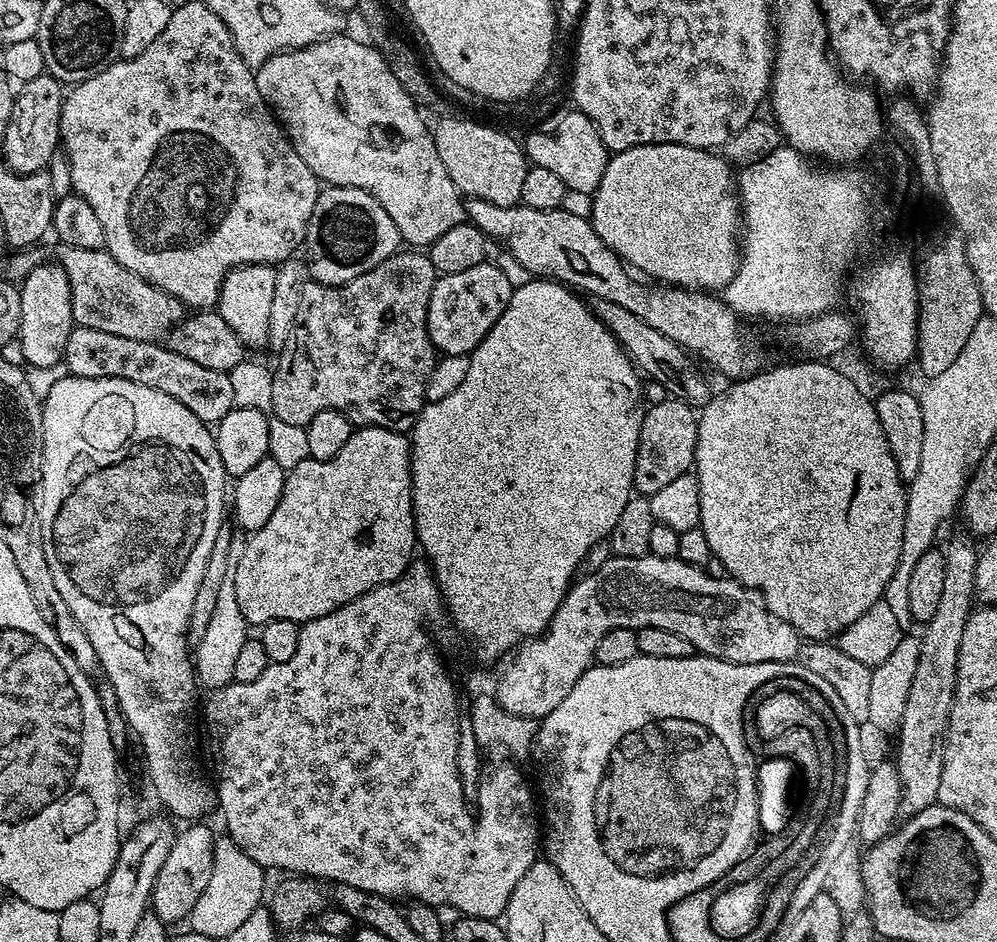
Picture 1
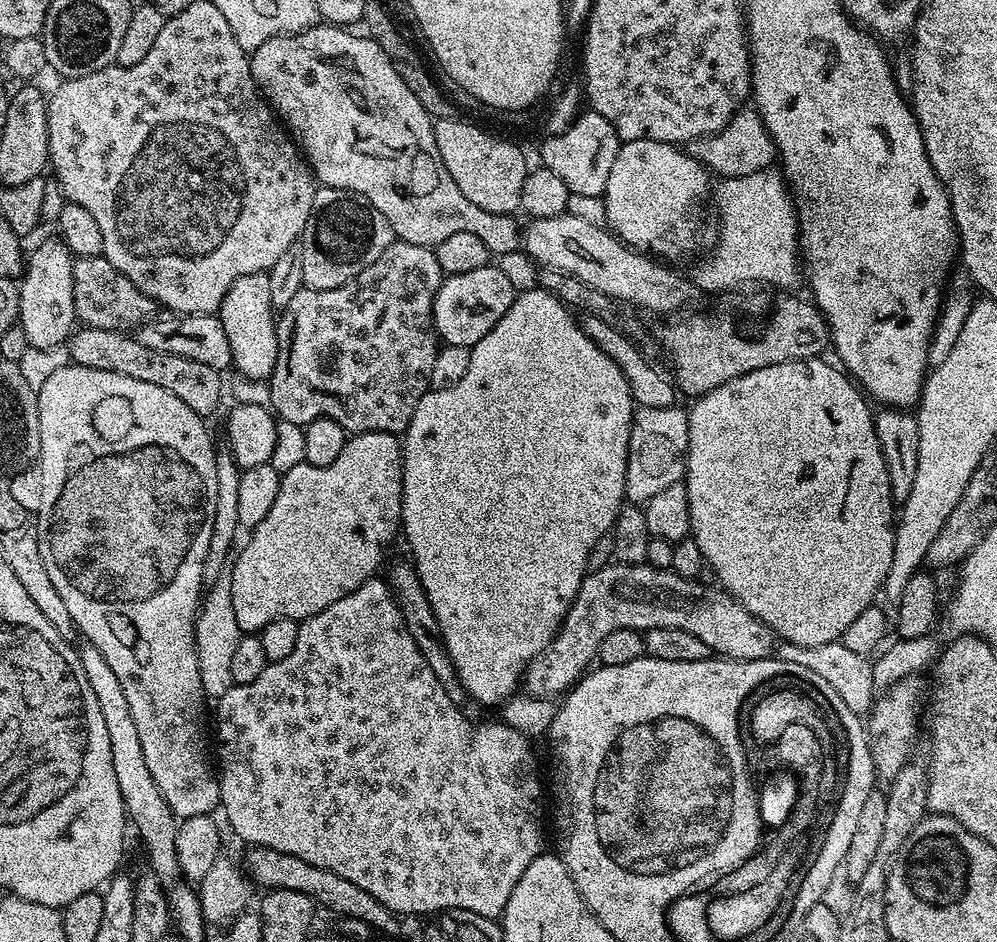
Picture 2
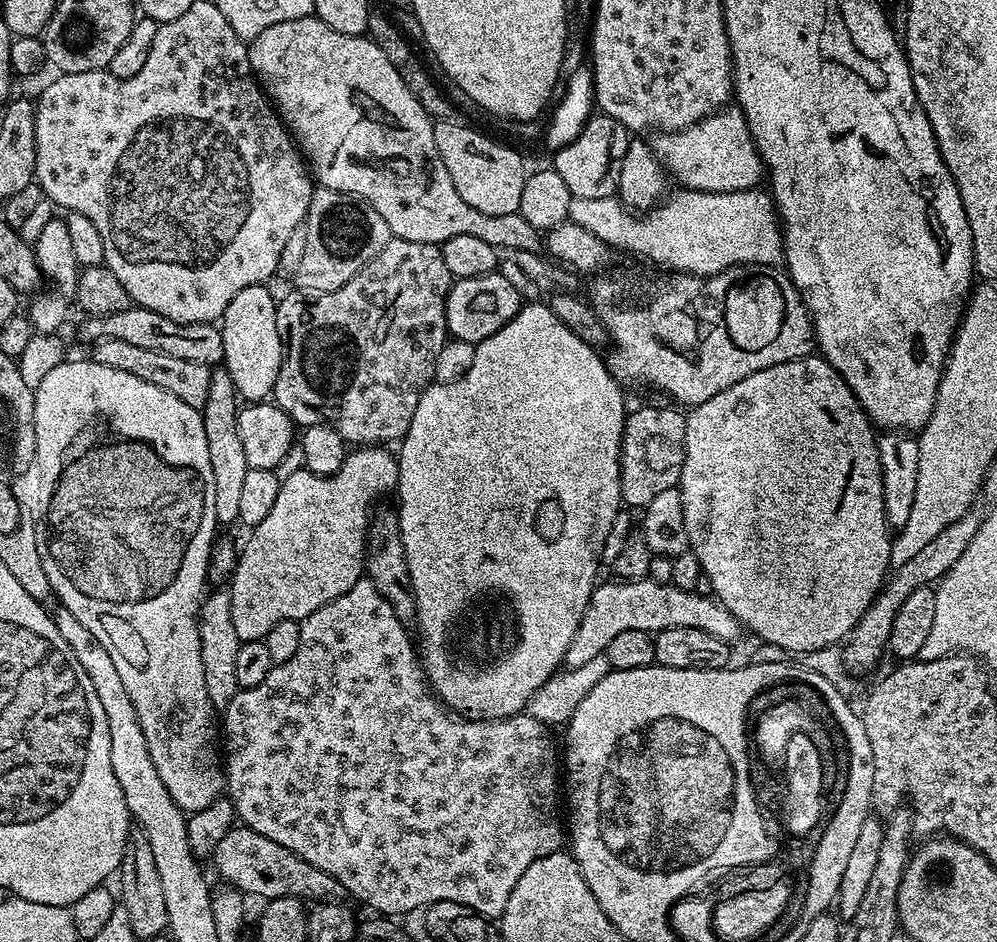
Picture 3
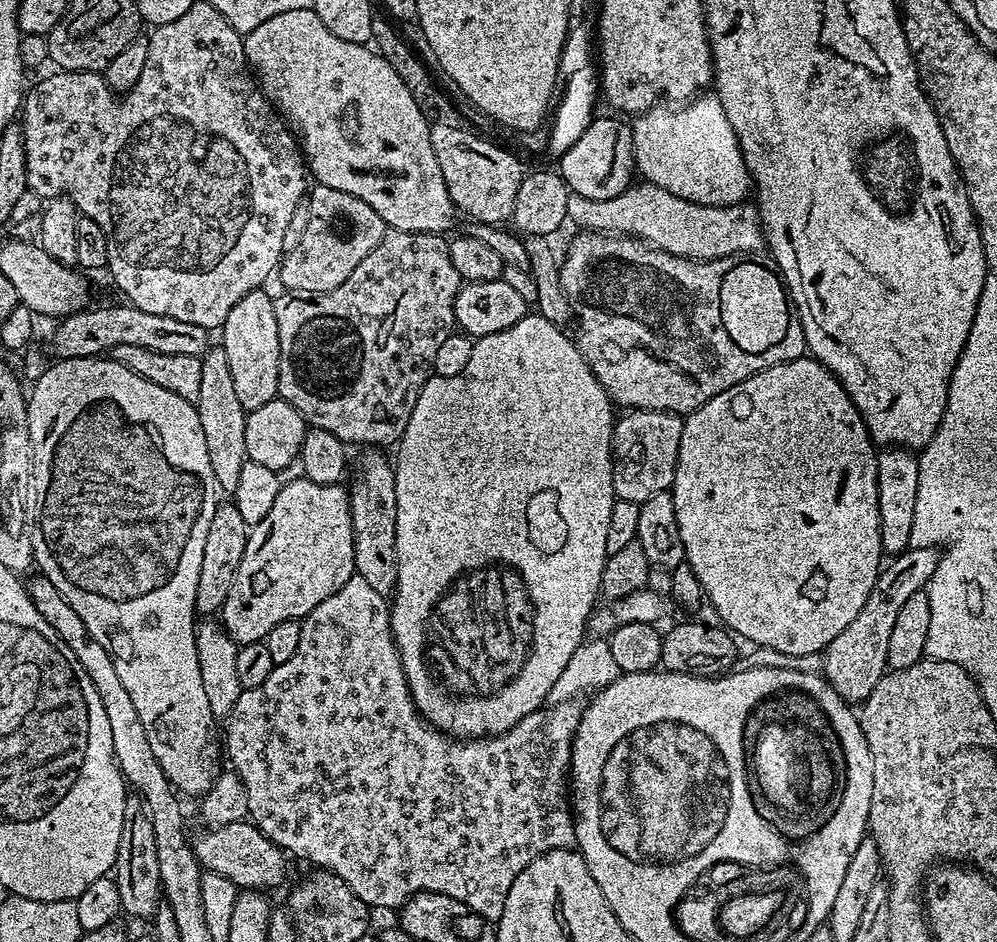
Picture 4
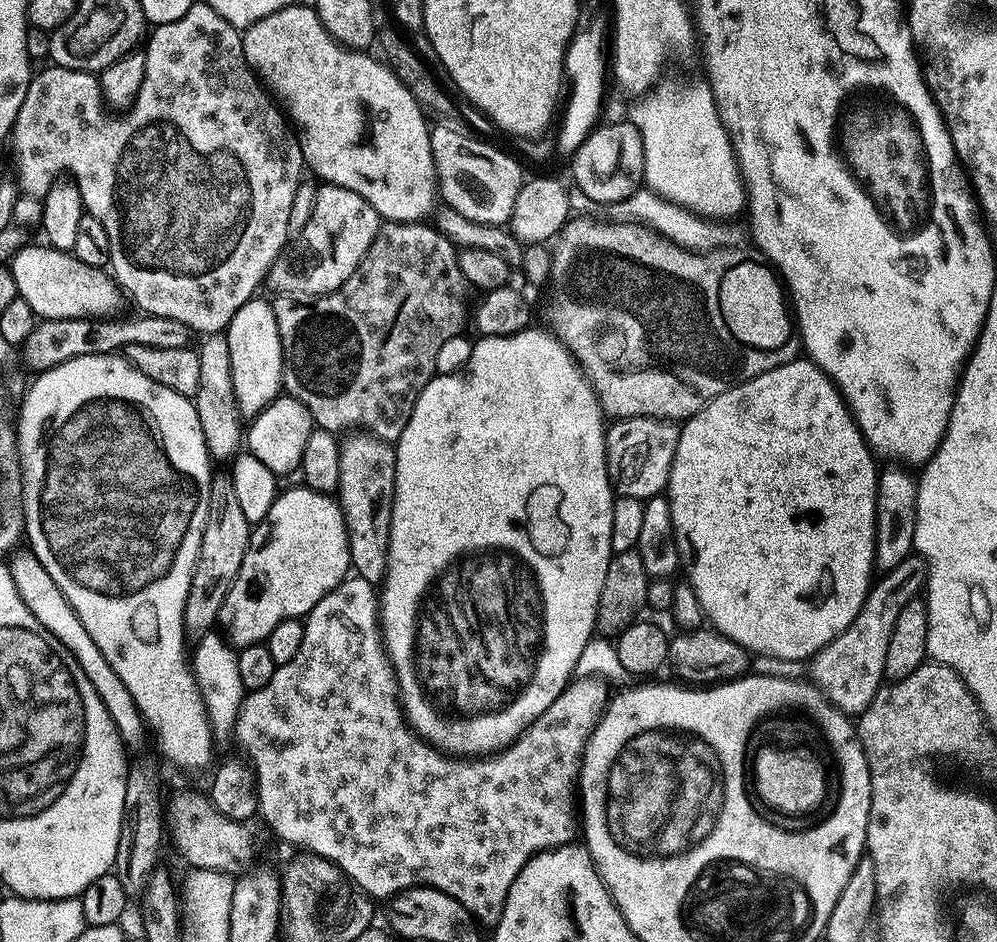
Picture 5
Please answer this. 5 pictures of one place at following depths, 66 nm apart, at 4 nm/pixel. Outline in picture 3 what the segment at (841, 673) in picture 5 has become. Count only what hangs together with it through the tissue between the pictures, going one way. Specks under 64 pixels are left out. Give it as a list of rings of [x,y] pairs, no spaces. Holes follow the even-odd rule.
[[[969,510],[962,519],[955,520],[950,526],[946,526],[946,530],[942,530],[942,534],[938,534],[938,538],[930,538],[930,542],[926,542],[926,546],[915,549],[909,555],[912,556],[909,560],[895,565],[894,571],[887,577],[884,587],[877,592],[872,605],[864,611],[862,618],[852,627],[850,639],[847,641],[848,649],[844,652],[844,664],[850,671],[868,672],[879,662],[880,648],[881,652],[887,649],[890,626],[894,626],[894,614],[901,608],[902,602],[906,602],[906,598],[910,598],[910,594],[914,594],[914,590],[935,585],[952,569],[954,562],[958,562],[958,558],[962,558],[962,550],[966,550],[966,546],[970,546],[970,542],[974,538],[974,534],[978,534],[981,519],[981,513]]]

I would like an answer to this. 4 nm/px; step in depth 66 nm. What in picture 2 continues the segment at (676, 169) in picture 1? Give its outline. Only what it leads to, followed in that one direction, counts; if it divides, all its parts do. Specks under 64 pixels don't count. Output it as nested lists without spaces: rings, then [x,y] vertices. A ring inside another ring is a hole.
[[[625,140],[603,194],[604,219],[617,240],[664,262],[684,260],[704,242],[700,207],[709,199],[710,173],[695,156],[662,140]]]

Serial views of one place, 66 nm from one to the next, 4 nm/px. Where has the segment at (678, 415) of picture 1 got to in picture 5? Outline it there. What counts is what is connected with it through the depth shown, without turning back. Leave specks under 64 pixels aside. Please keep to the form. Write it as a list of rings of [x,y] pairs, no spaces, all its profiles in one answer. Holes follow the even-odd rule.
[[[631,416],[609,423],[604,433],[604,454],[608,463],[608,478],[612,481],[615,495],[634,496],[643,501],[661,495],[668,487],[668,475],[679,437],[680,428],[673,421],[658,420],[655,416]]]

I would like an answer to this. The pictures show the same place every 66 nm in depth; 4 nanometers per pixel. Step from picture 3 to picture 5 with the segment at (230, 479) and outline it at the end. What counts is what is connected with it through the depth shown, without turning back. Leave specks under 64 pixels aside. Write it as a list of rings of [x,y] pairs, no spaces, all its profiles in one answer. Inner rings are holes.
[[[211,333],[198,348],[198,390],[192,401],[202,425],[203,440],[213,459],[227,461],[239,452],[244,432],[240,423],[242,418],[237,410],[234,394],[233,370],[230,366],[229,340],[225,333]]]

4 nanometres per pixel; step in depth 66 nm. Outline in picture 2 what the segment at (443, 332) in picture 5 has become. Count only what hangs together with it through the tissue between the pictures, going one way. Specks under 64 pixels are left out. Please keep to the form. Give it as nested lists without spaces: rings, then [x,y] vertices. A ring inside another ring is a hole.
[[[393,239],[392,244],[382,250],[382,258],[366,266],[366,270],[350,282],[330,290],[301,288],[290,300],[290,306],[278,316],[278,358],[266,384],[272,399],[271,411],[283,423],[285,420],[297,426],[325,416],[338,422],[349,434],[407,432],[410,418],[414,418],[414,410],[418,410],[418,402],[433,383],[438,337],[432,311],[434,298],[445,278],[433,249]]]

